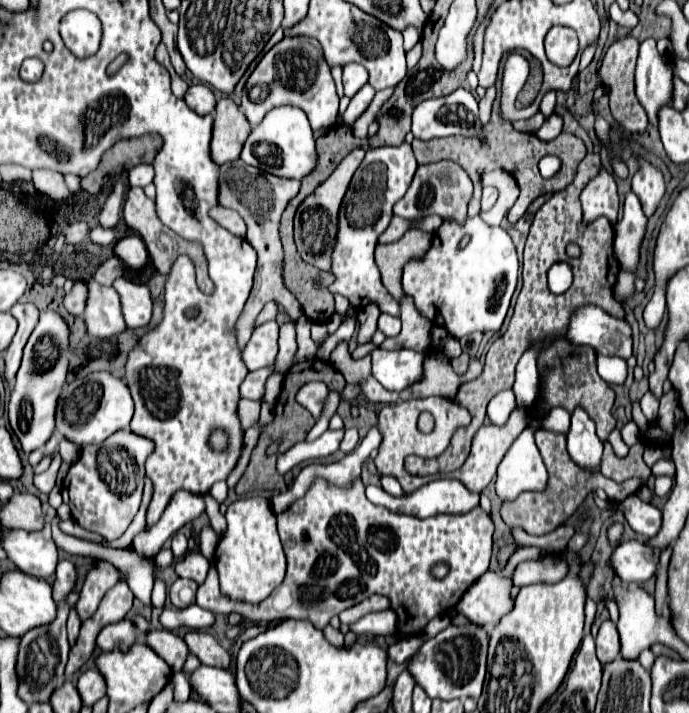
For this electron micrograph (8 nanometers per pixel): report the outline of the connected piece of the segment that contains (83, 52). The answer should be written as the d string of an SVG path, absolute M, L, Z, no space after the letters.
M72 10L60 22L60 36L76 56L92 56L100 46L100 20L88 10Z

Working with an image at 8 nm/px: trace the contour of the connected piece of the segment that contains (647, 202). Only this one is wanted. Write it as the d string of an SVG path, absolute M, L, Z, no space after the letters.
M636 158L636 162L640 164L638 172L634 174L634 192L642 202L642 210L646 216L652 216L658 202L662 200L664 192L666 192L666 184L664 184L664 176L662 172L652 166L648 160L644 158Z

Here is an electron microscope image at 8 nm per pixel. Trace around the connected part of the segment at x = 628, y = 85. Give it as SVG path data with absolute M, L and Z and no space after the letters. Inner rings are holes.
M622 38L622 40L616 40L606 56L604 56L604 62L602 62L602 68L598 72L600 80L604 84L608 84L612 88L612 92L608 94L610 98L610 112L614 116L614 120L618 120L620 126L624 126L628 132L644 132L646 126L648 126L648 116L646 116L646 110L642 108L642 104L638 102L636 98L636 92L634 92L634 68L636 68L636 56L638 56L638 40L634 38Z

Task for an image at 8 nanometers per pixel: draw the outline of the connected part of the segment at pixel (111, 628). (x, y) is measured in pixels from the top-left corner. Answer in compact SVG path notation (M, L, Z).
M124 618L120 622L114 622L114 624L106 624L98 638L96 638L96 646L104 652L108 650L116 650L116 648L122 648L124 652L132 646L132 642L136 640L136 632L134 632L134 624L132 620Z

